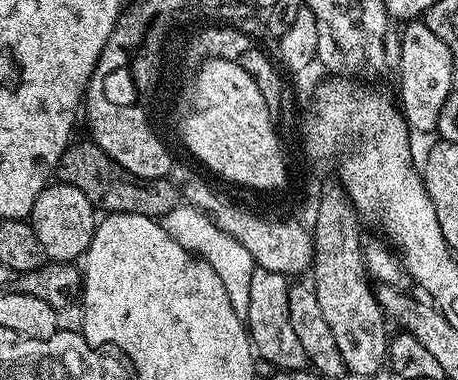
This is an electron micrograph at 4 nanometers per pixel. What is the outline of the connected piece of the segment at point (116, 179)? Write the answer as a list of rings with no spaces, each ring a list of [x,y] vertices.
[[[92,139],[84,140],[85,141],[74,140],[65,148],[63,155],[59,155],[55,168],[55,177],[60,184],[79,187],[79,191],[83,191],[83,195],[87,195],[89,202],[98,210],[105,209],[101,211],[104,211],[106,214],[138,213],[144,217],[159,219],[162,214],[178,205],[179,189],[176,184],[172,185],[172,180],[156,175],[138,175],[127,171],[122,165],[112,161]]]

